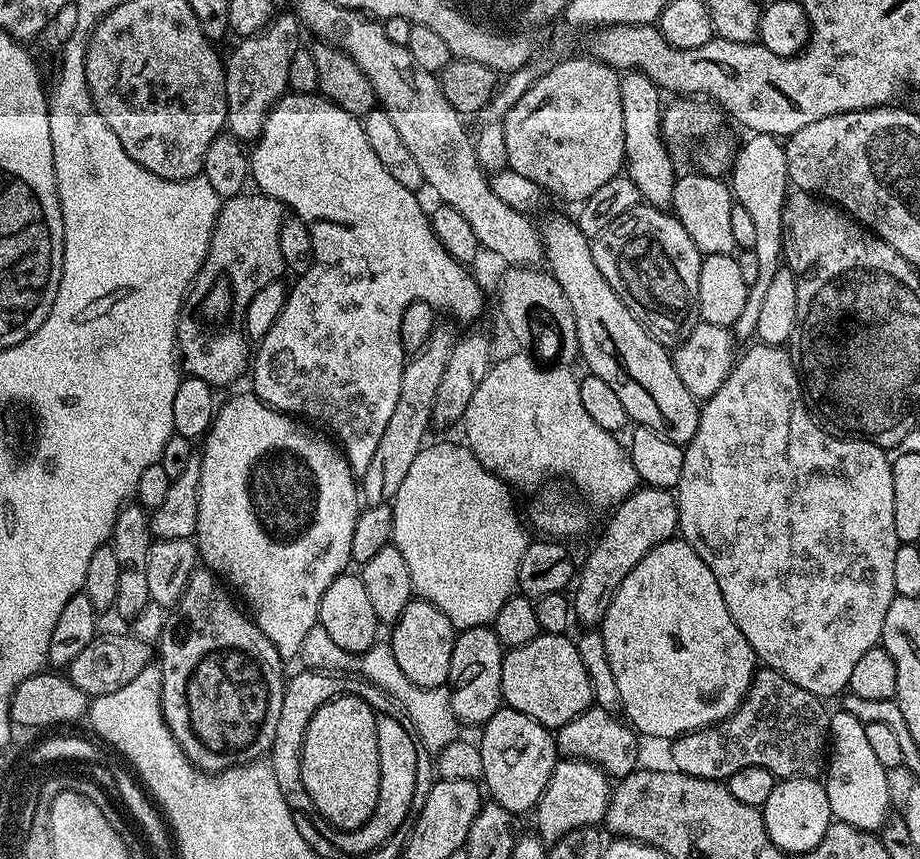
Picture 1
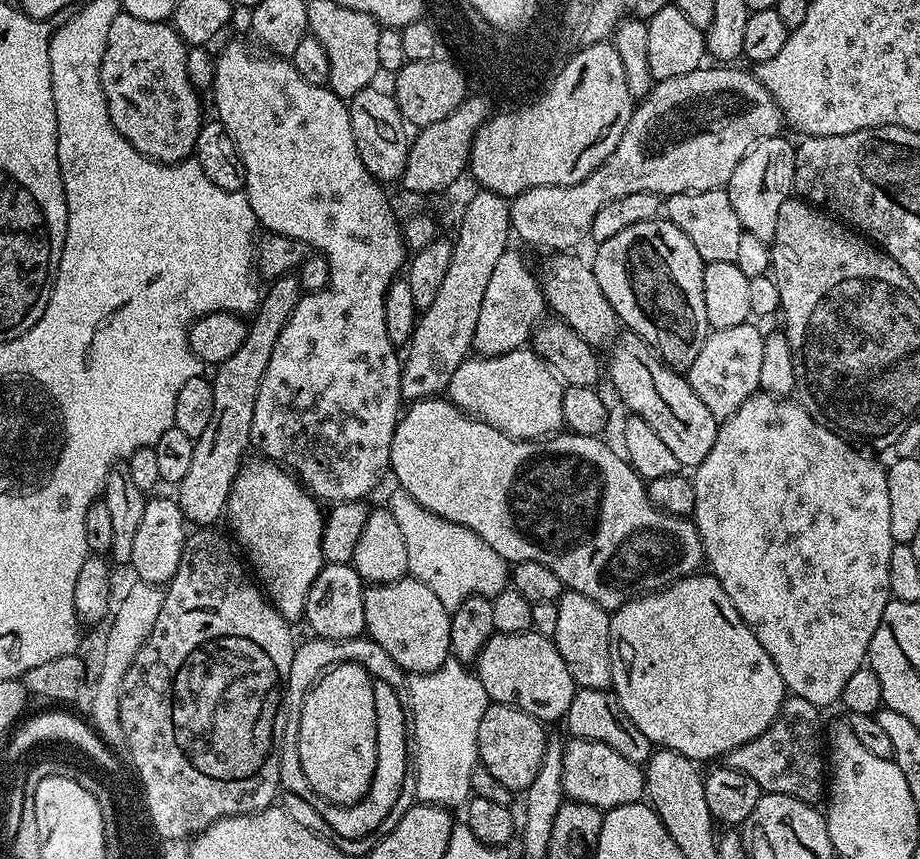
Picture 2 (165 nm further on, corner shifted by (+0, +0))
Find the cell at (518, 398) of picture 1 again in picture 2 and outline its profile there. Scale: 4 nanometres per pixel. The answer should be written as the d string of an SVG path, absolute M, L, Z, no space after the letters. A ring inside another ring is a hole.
M517 350L501 356L464 360L462 366L458 366L458 370L454 370L454 378L450 378L446 396L465 414L478 420L485 420L490 426L502 430L508 436L513 436L515 440L542 440L559 433L565 427L562 412L564 389L565 385L560 377L535 352Z

